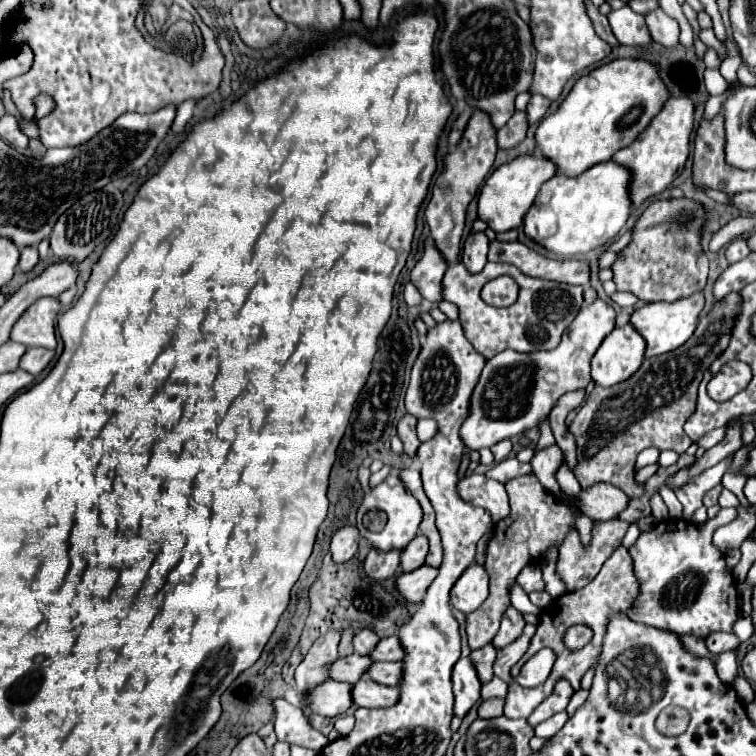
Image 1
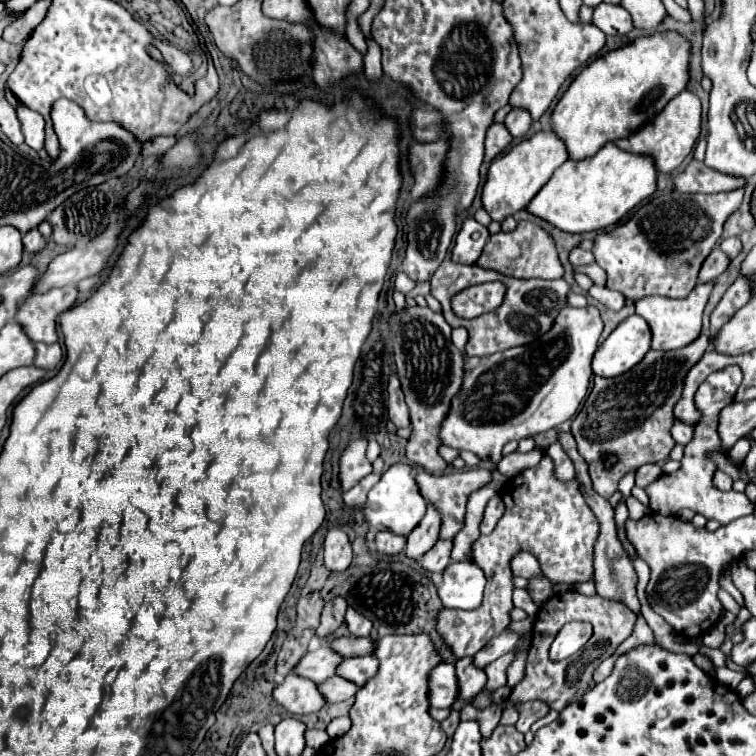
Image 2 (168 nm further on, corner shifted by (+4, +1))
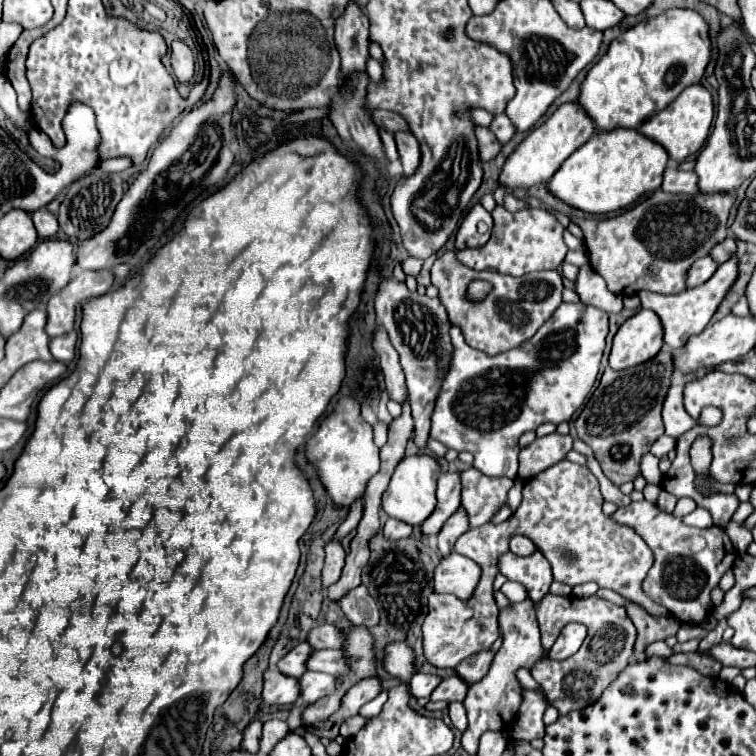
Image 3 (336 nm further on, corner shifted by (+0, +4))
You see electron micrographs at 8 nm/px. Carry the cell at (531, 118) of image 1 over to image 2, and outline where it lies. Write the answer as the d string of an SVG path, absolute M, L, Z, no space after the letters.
M511 109L511 113L505 117L505 125L513 137L525 137L533 119L529 119L527 109Z

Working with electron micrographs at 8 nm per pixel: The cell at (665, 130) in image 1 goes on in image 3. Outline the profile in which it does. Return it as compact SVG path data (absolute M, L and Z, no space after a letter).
M693 84L681 96L677 96L665 110L661 110L659 114L643 122L639 126L639 132L659 142L669 152L669 158L683 162L687 156L699 152L701 146L705 144L709 130L711 130L711 122L713 122L713 112L715 112L713 108L715 106L713 106L711 92L705 90L701 84Z

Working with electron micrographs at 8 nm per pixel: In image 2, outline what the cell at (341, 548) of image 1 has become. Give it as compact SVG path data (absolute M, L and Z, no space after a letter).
M329 529L325 535L325 567L329 571L345 571L351 565L351 541L343 529Z

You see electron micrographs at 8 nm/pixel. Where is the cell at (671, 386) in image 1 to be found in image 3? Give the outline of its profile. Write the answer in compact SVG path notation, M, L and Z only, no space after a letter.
M659 352L655 358L621 372L607 368L601 376L599 386L573 422L577 436L585 444L589 444L603 472L617 486L621 486L623 482L631 482L639 474L641 456L647 454L651 444L663 434L661 406L671 386L673 370L673 356L669 352Z

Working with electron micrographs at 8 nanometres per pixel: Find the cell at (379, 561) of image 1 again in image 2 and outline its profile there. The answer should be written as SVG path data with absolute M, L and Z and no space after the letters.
M381 531L375 535L375 551L381 557L395 557L403 551L405 547L405 537L389 533L389 531Z

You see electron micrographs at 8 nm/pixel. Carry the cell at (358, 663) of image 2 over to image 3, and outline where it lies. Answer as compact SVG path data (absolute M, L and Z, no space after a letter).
M313 650L307 660L307 670L317 670L325 674L345 674L349 670L347 658L341 650Z

